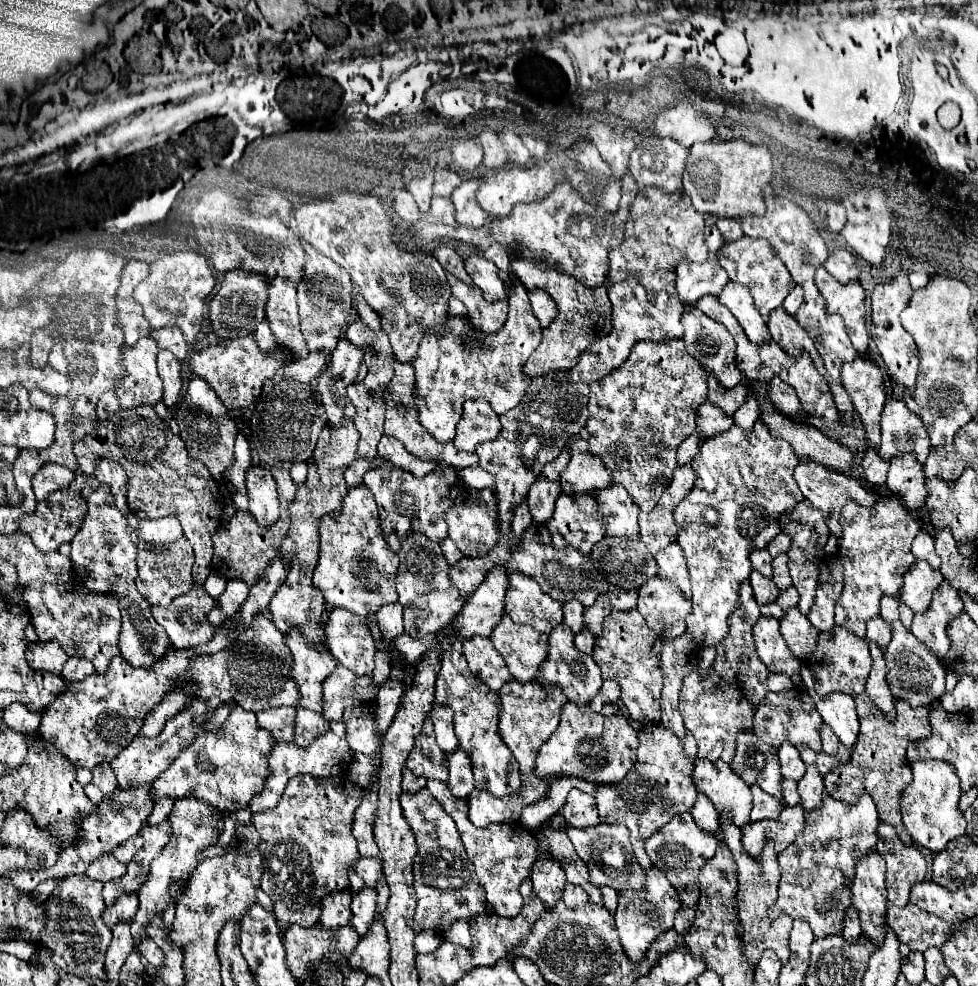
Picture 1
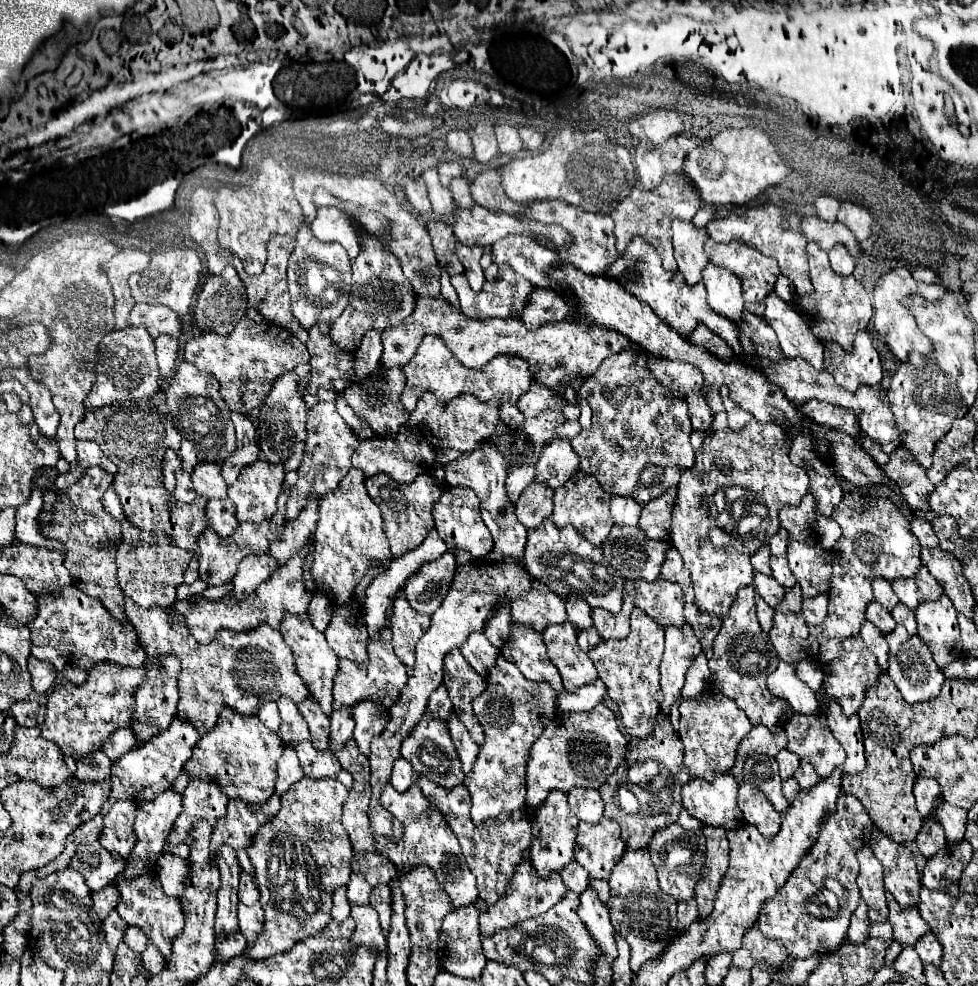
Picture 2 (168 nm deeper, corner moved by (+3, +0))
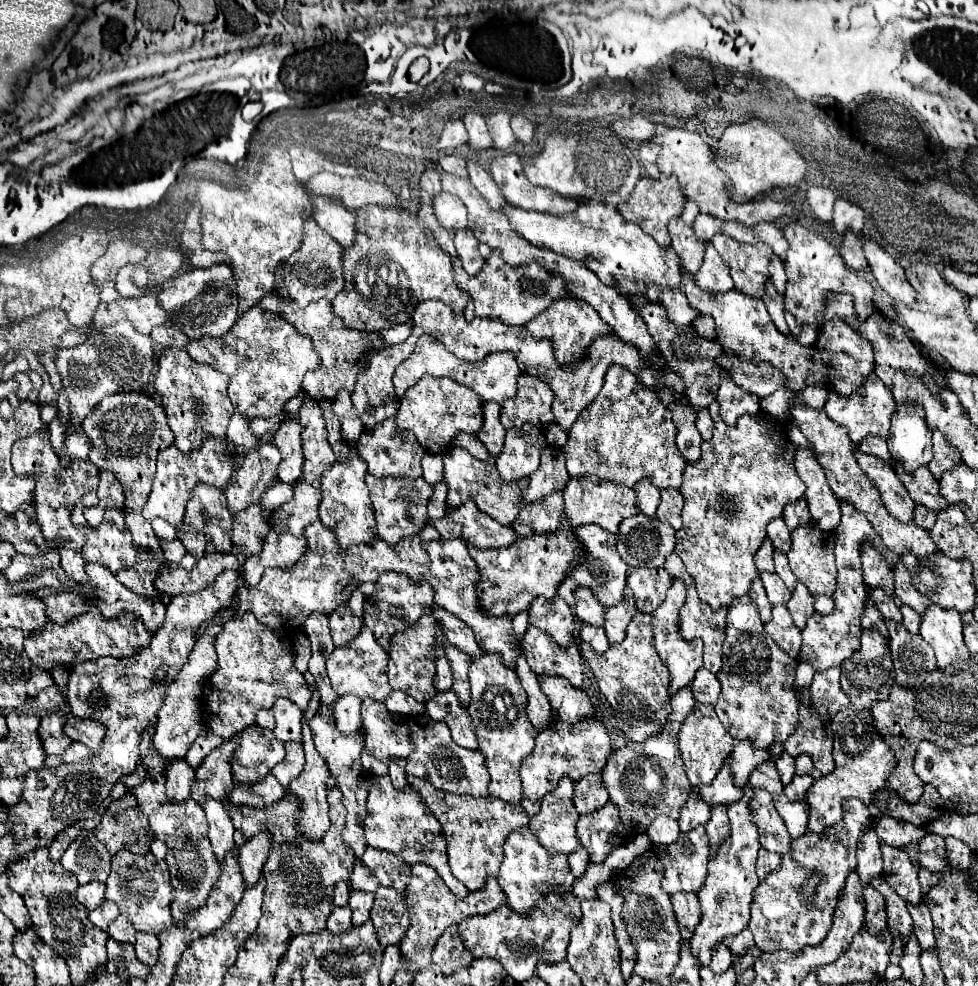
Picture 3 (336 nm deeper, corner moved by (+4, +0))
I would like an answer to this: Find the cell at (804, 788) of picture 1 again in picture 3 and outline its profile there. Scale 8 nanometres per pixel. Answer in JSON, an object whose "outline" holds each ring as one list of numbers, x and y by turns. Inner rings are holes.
{"outline":[[800,754,796,758,796,774,814,774,814,764,808,754]]}

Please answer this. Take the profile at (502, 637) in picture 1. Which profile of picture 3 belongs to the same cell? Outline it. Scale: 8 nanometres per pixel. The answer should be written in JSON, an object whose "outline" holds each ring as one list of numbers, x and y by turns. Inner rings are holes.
{"outline":[[536,674,536,676,540,682,540,688,550,698,550,706,558,720,572,724,572,722,578,722,582,716,588,716,594,712,590,698,582,690,564,682,564,678,548,676,548,674,544,676]]}

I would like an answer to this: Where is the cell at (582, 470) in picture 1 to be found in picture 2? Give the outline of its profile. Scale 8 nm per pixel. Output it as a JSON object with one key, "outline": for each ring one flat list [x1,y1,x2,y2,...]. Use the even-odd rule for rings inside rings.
{"outline":[[553,438,543,450,535,466,535,480,543,486,559,488,579,470,579,456,567,438]]}

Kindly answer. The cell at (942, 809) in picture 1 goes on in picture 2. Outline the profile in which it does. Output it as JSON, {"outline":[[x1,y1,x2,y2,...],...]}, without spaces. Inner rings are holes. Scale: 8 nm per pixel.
{"outline":[[925,820,925,822,923,822,923,828,921,828,921,832,917,834,917,840,915,840,915,842,917,842,917,848,921,850,921,854,923,854,925,858,935,856,935,854,947,844,943,828,941,828,939,824,931,822,931,820]]}

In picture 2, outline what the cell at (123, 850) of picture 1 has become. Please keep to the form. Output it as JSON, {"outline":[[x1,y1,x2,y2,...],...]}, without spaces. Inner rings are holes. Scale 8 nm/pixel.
{"outline":[[129,800,115,802,111,810,103,816,103,830,99,836,99,842,123,858,129,856,131,848,137,844,135,832,133,832,133,822,135,822,137,806]]}

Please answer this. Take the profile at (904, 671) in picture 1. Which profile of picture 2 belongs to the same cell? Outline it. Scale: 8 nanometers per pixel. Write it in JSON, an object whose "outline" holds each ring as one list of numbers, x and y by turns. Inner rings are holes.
{"outline":[[897,624,897,628,887,634,887,642,889,642,889,668,887,668,887,674,897,684,901,696,905,698,905,702,917,704,921,700,937,696,939,690,941,690,941,684,945,682,945,676,943,676,941,668,935,664,929,646,917,634,911,636,905,630,905,626,901,626,901,624]]}

